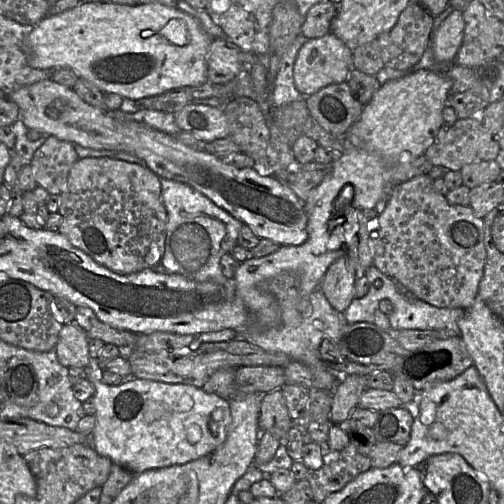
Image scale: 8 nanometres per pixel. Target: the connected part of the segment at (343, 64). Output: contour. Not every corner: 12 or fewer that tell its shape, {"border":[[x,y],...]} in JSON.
{"border":[[332,32],[308,39],[293,70],[304,96],[346,82],[352,50]]}

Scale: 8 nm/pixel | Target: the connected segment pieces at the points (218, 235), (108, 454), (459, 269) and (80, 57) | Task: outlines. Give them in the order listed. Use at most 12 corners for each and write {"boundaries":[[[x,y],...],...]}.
{"boundaries":[[[161,178],[164,272],[231,286],[220,259],[244,224]],[[63,325],[65,367],[93,384],[91,445],[133,473],[213,452],[224,398],[130,377],[118,386]],[[433,179],[392,187],[373,265],[413,297],[471,307],[483,220]],[[80,2],[23,42],[138,101],[207,81],[213,38],[157,3]]]}

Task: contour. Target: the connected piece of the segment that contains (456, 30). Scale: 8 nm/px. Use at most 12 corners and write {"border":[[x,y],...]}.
{"border":[[453,9],[431,32],[438,62],[455,60],[463,41],[462,12]]}

